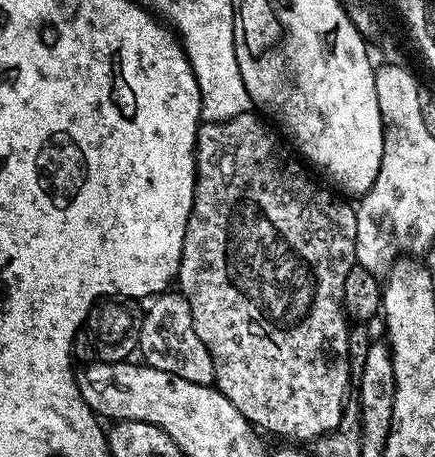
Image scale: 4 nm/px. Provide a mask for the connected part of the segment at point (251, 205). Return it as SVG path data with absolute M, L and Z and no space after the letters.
M259 114L239 115L233 119L224 119L221 123L201 122L196 134L194 205L190 209L186 237L182 241L178 276L179 294L186 297L194 321L194 330L212 358L216 390L228 398L230 405L234 405L234 409L238 409L238 413L242 413L242 417L246 417L253 428L261 432L269 431L272 435L285 435L288 438L285 440L288 441L313 441L320 435L330 433L339 425L345 400L350 395L347 359L350 320L344 314L342 284L346 282L346 273L350 273L350 269L356 263L356 209L351 202L343 198L335 199L326 188L319 187L304 172L303 166L305 167L305 164L285 146L281 136Z

